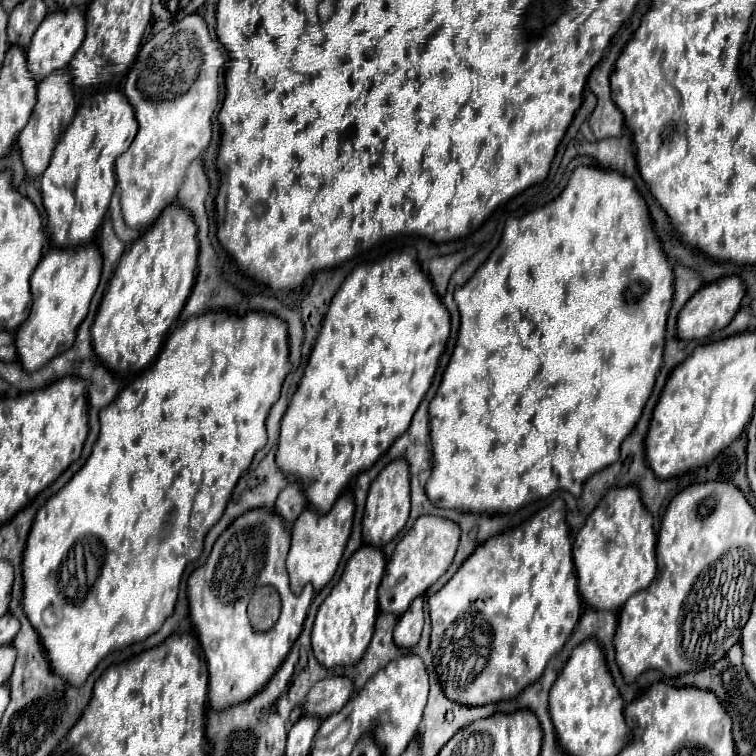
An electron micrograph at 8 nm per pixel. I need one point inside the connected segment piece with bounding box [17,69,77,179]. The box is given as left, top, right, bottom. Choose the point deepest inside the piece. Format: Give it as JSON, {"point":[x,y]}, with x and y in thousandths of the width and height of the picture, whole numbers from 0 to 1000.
{"point":[73,142]}

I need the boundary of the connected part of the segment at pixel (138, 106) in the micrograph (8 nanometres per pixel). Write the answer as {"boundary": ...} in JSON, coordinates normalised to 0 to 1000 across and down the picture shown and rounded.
{"boundary":[[[255,17],[231,28],[202,46],[184,67],[179,83],[163,107],[163,123],[179,144],[179,157],[184,163],[184,173],[171,192],[171,197],[155,208],[152,231],[155,245],[160,250],[160,276],[163,290],[176,303],[197,303],[213,279],[234,263],[237,247],[242,245],[245,226],[250,216],[263,208],[276,187],[279,187],[279,152],[290,134],[290,102],[287,94],[298,81],[295,62],[276,62],[279,49],[274,41],[274,30],[266,20]]]}

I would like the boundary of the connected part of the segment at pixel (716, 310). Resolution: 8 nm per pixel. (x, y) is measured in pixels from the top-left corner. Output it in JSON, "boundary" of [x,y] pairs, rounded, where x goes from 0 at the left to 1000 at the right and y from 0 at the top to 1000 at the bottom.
{"boundary":[[[975,364],[956,366],[951,372],[930,377],[898,411],[896,446],[903,451],[914,451],[914,448],[930,448],[946,438],[954,438],[956,433],[962,433],[967,427],[967,422],[978,411],[983,393],[985,393],[985,377],[983,377],[980,366],[975,366]]]}

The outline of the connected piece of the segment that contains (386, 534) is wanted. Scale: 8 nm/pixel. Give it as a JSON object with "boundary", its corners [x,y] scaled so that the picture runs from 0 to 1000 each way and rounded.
{"boundary":[[[533,607],[515,612],[491,639],[485,671],[480,681],[480,716],[483,721],[507,726],[538,692],[541,684],[541,615]]]}

